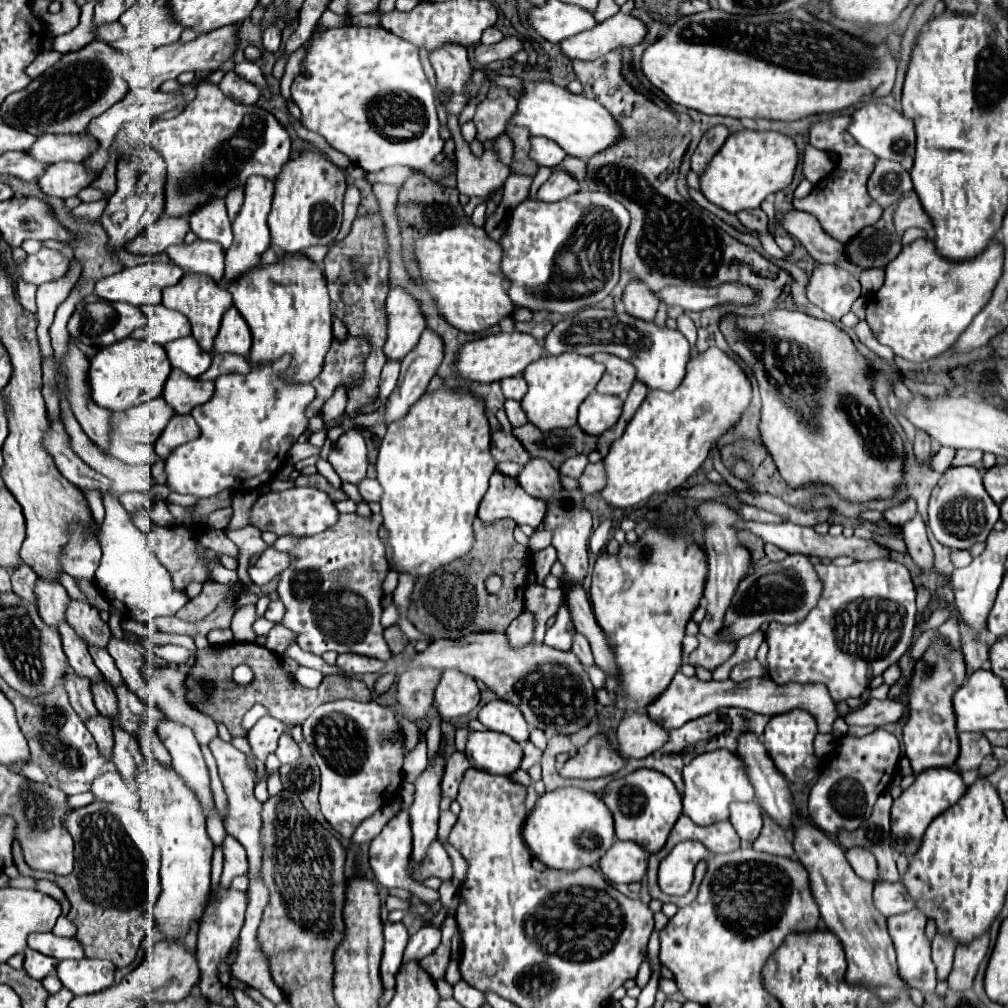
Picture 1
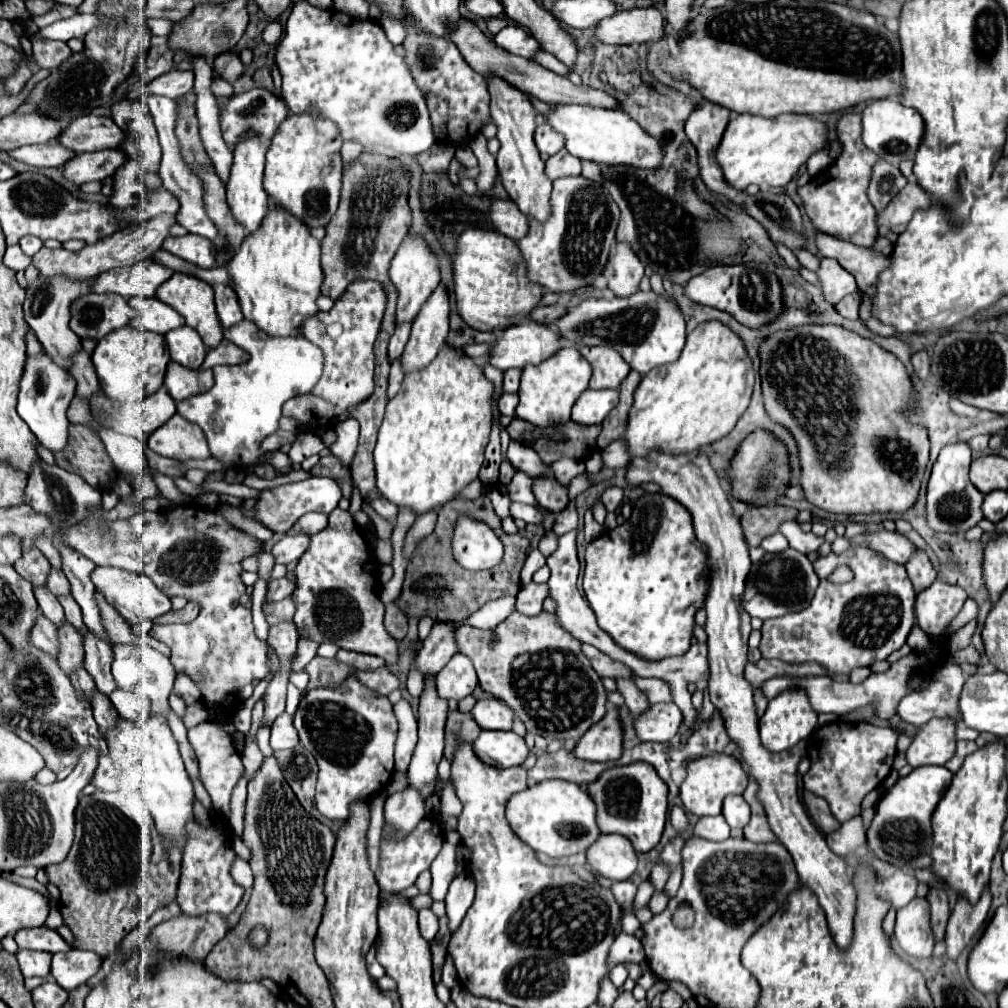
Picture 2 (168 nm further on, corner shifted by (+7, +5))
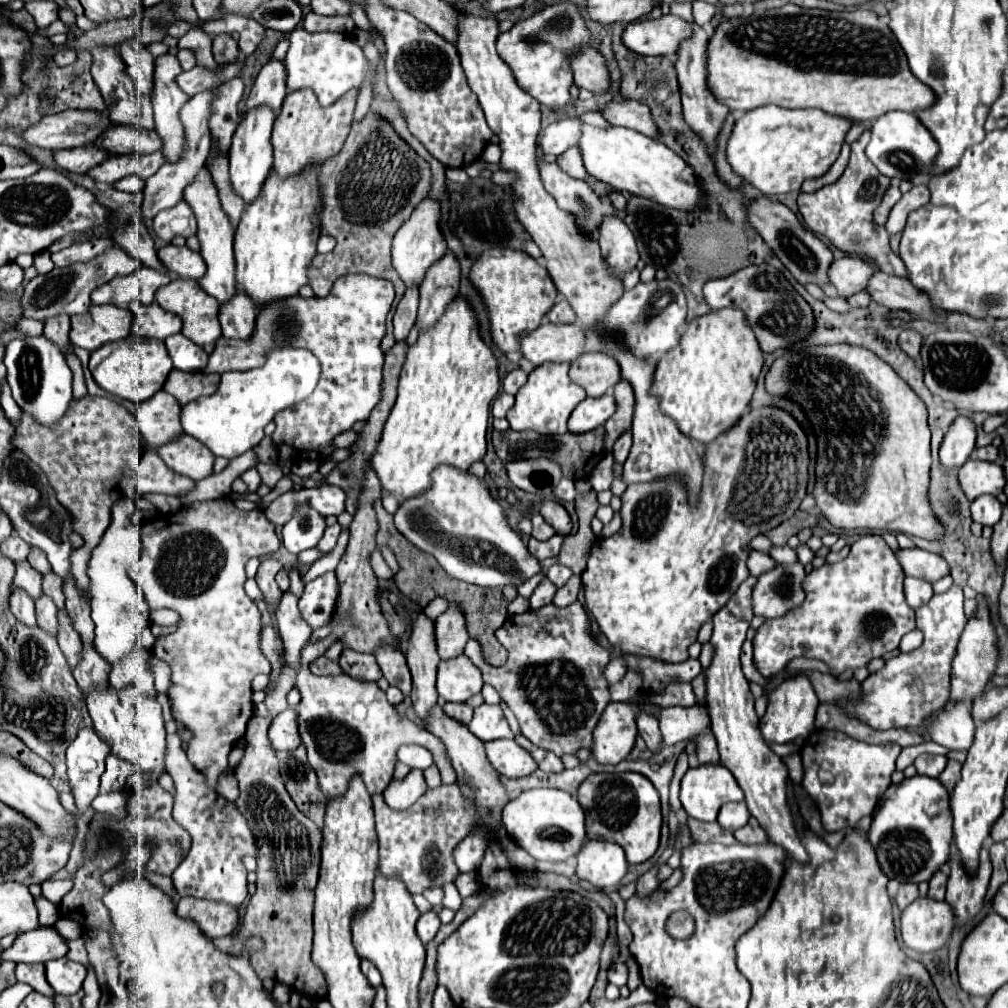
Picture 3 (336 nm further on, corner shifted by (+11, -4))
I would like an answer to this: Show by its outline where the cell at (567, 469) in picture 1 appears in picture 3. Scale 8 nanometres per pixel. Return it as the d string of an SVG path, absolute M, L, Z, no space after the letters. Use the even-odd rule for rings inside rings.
M561 479L559 485L553 489L553 495L559 499L559 501L573 501L577 497L577 491L575 491L575 485L571 479Z

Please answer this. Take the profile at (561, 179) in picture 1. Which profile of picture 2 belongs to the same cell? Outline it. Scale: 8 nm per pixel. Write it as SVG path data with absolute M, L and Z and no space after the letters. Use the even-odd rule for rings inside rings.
M565 148L547 160L547 176L551 180L557 180L561 176L579 176L579 174L581 174L581 160L571 156Z

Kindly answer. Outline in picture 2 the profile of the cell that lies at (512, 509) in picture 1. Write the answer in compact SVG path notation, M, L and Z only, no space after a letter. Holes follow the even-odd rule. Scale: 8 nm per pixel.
M513 502L511 504L511 516L521 518L527 524L543 524L545 512L533 504L523 504L523 502Z

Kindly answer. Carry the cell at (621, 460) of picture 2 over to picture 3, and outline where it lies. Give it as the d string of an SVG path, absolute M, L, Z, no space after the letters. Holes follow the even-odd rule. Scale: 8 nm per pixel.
M625 431L613 445L613 457L615 457L615 463L625 463L627 455L629 455L629 449L631 449L631 431Z

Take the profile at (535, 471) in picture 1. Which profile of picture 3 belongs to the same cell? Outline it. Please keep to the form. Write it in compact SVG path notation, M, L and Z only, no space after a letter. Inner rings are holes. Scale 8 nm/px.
M543 501L539 505L539 513L543 519L559 533L559 535L569 535L571 531L571 517L565 511L565 507L559 501Z

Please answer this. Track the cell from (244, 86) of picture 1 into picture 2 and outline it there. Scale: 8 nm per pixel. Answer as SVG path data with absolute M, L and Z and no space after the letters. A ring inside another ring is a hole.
M223 52L223 54L219 54L219 56L215 58L215 62L213 62L215 74L221 76L223 80L231 82L231 84L241 76L243 68L245 68L245 66L243 66L243 62L241 62L241 58L239 58L237 52Z

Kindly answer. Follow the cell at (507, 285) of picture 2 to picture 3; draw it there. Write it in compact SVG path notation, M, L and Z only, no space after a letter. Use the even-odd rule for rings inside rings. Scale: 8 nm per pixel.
M493 247L483 251L471 271L469 279L473 287L483 297L483 303L489 313L489 329L493 343L499 351L517 351L519 339L525 333L531 333L539 327L545 313L553 307L557 289L547 273L545 267L541 267L533 257L529 257L525 251L513 251L513 249L501 249Z

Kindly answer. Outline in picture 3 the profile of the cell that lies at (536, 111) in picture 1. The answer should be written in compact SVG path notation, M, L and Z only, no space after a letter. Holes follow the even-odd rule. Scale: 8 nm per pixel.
M583 125L579 151L587 173L607 183L615 191L627 191L657 201L661 205L685 211L697 209L701 203L703 193L699 191L699 185L695 183L689 165L675 151L671 151L657 139L645 137L625 127Z

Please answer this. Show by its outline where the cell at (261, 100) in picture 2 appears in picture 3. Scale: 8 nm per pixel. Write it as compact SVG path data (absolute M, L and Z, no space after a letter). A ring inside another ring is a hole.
M269 61L251 93L249 93L249 99L247 99L247 105L245 105L245 111L241 113L241 117L245 113L249 113L251 109L257 109L257 107L269 107L273 109L273 113L279 113L281 111L281 105L283 105L283 99L285 99L287 91L285 91L285 67L283 67L283 61Z

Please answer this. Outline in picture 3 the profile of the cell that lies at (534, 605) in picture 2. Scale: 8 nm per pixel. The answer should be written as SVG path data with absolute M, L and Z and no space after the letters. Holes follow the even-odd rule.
M543 579L543 581L535 587L535 591L533 591L531 599L529 599L531 609L541 609L541 607L549 605L551 599L553 599L553 595L555 595L555 591L557 591L555 585L549 583L549 579Z

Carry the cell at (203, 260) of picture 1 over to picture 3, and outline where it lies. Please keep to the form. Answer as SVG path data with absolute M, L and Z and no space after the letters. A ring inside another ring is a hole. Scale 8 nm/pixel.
M165 245L159 249L159 259L169 271L183 279L199 279L207 269L201 255L197 251L191 251L189 247Z

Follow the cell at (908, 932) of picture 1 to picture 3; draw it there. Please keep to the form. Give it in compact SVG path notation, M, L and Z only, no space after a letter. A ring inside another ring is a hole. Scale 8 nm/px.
M929 897L915 899L901 913L901 937L903 937L903 943L909 949L917 951L917 953L931 953L931 951L941 949L947 943L947 939L951 937L953 925L955 925L955 919L953 919L951 907L945 901L933 901Z

